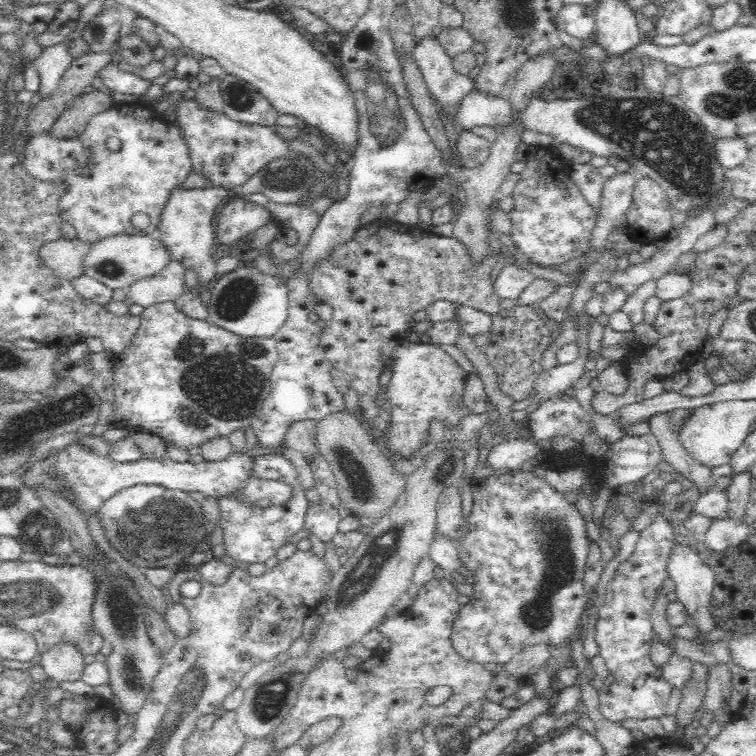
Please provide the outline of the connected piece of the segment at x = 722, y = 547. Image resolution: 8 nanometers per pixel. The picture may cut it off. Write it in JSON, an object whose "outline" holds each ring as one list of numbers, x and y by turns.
{"outline":[[728,518,715,520,700,539,714,552,739,549,748,539,751,529,744,521,732,521]]}

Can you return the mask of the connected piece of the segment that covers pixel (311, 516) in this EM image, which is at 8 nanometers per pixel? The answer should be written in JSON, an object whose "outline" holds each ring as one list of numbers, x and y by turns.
{"outline":[[320,501,318,504,312,504,308,507,304,529,312,532,324,543,331,541,332,536,338,532,340,514,330,504]]}

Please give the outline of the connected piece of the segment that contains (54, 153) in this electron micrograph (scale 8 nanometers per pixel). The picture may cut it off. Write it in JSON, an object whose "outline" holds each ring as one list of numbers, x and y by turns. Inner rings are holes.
{"outline":[[136,101,117,104,111,108,108,108,107,110,104,110,103,112,94,114,91,117,91,120,87,122,84,132,82,132,78,138,56,139,48,135,48,133,42,133,38,136,30,137,27,140,25,151,23,152,23,158,23,167,28,171,29,175,32,175,34,178,37,178,41,181,48,181,52,183,62,181,62,183,66,185,64,194,61,194,60,200,58,200,58,213,60,213,60,217,62,217,64,222,71,224,75,228,77,237,85,243,96,242,96,240,100,240,100,238,114,236,114,234,156,235,156,232,158,231,158,224,160,222,160,216,162,214,164,205,168,202,170,193,176,187,180,187,184,180,188,178,188,174,190,174,190,172,193,170,193,162,191,161,187,142,184,140,183,130,176,126,176,124,168,122,164,123,162,120,154,118,148,112,146,112,146,108,144,108,144,106],[110,136,118,138,118,140,121,142,121,147,117,151,111,151,106,146,106,140,108,140],[138,212,144,212,144,214,148,214,148,216,150,216,149,226,143,230,136,229,130,221,130,218,132,218,134,214,138,214]]}

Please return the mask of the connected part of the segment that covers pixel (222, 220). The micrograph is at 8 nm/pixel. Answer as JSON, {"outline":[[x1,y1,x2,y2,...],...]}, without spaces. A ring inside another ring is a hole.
{"outline":[[231,195,230,203,220,210,218,222,214,227,215,240,230,247,236,240,254,233,270,222,282,227,266,207,254,204,244,197]]}

